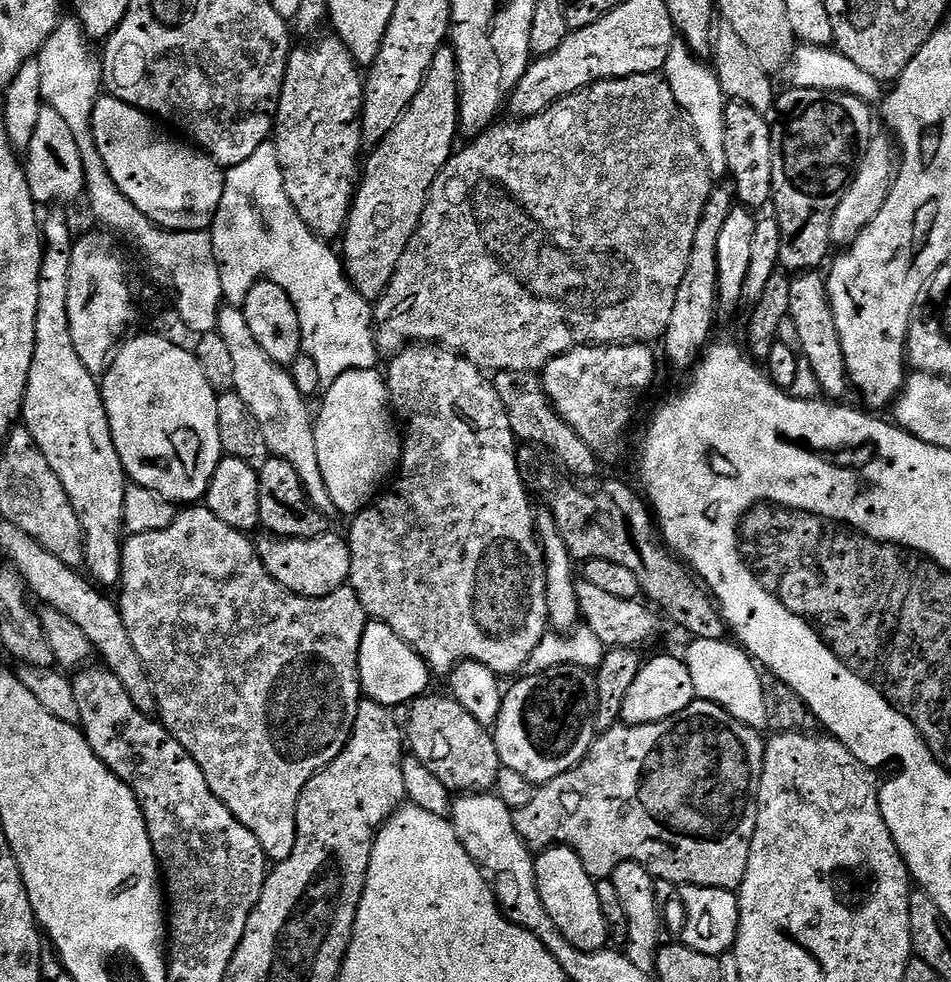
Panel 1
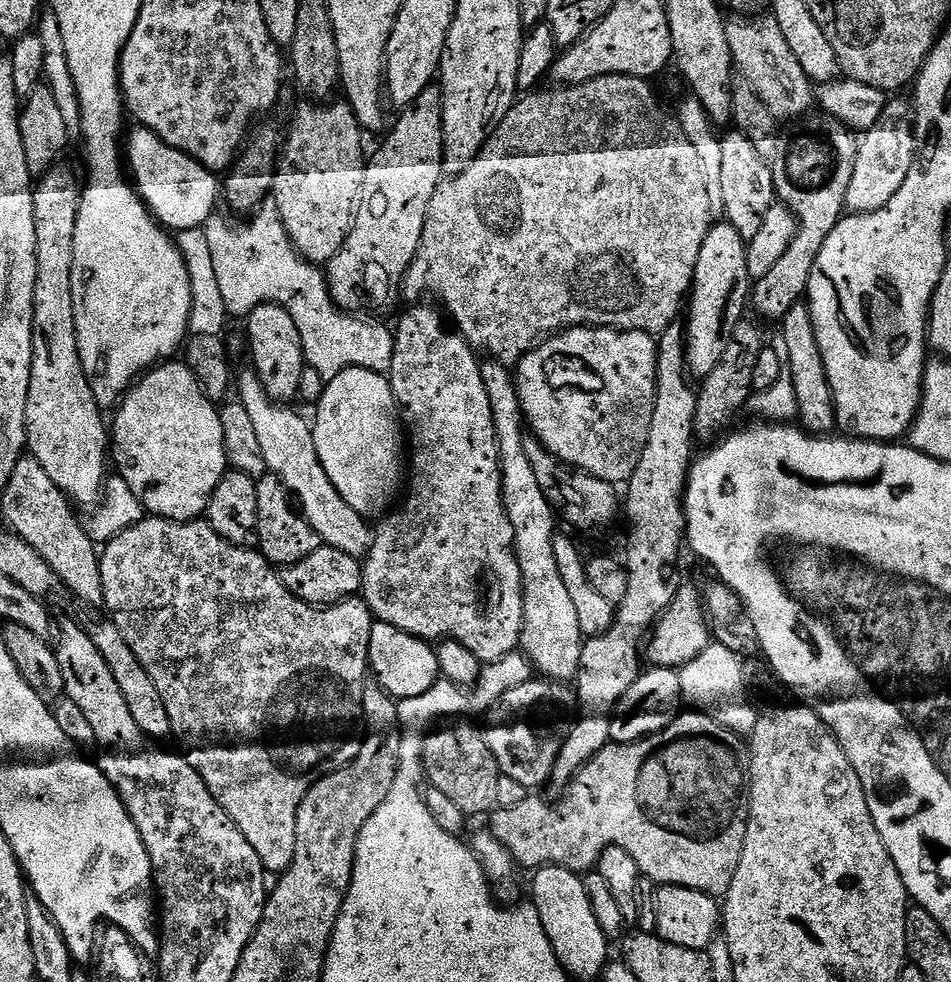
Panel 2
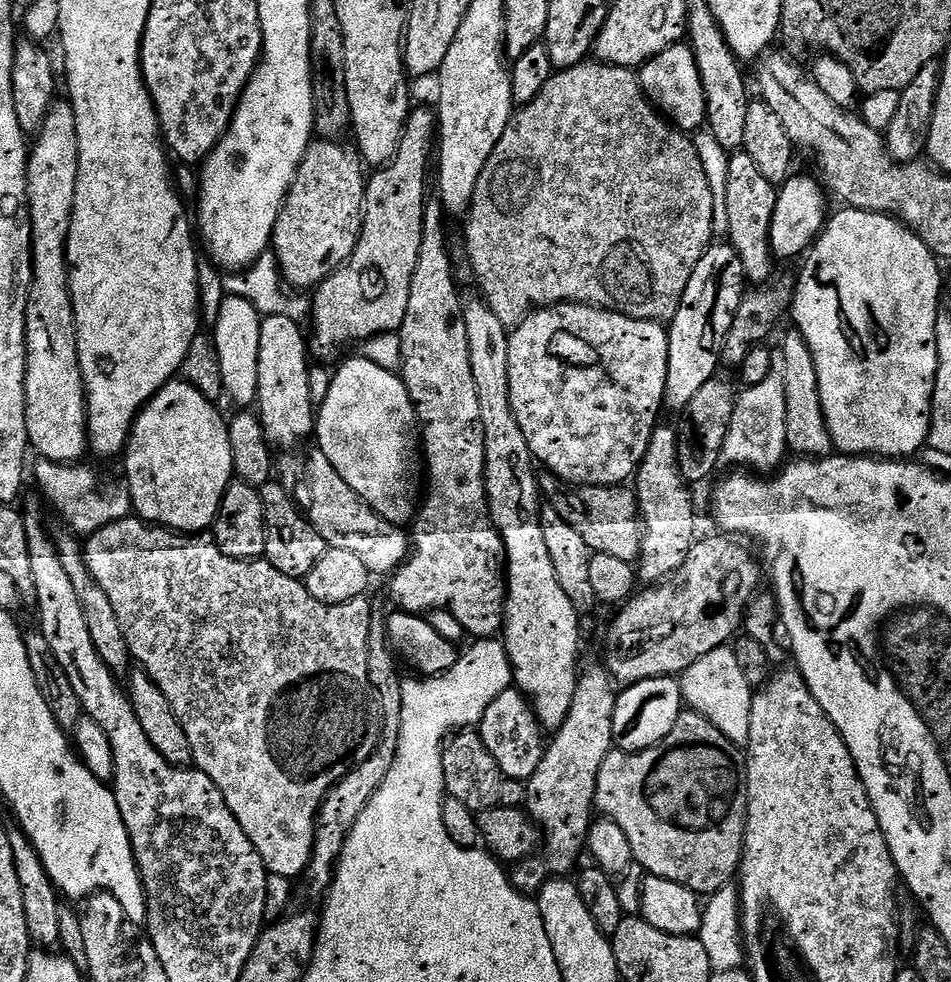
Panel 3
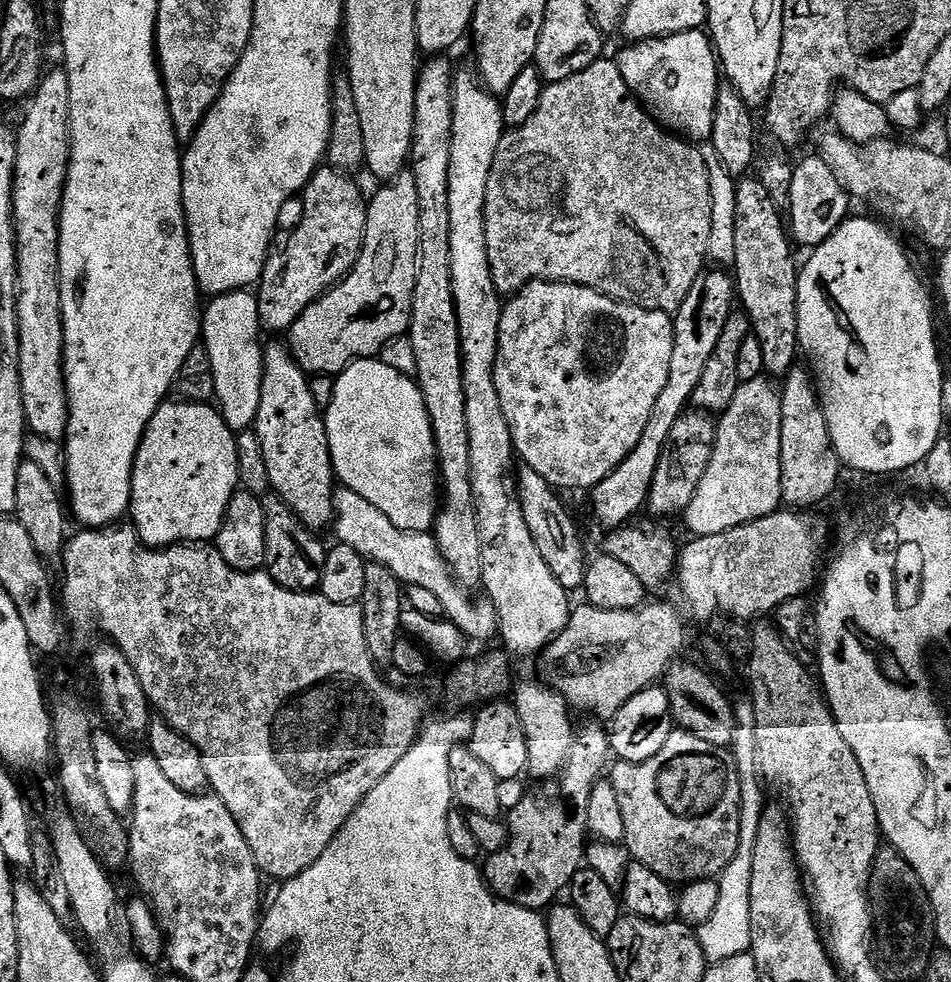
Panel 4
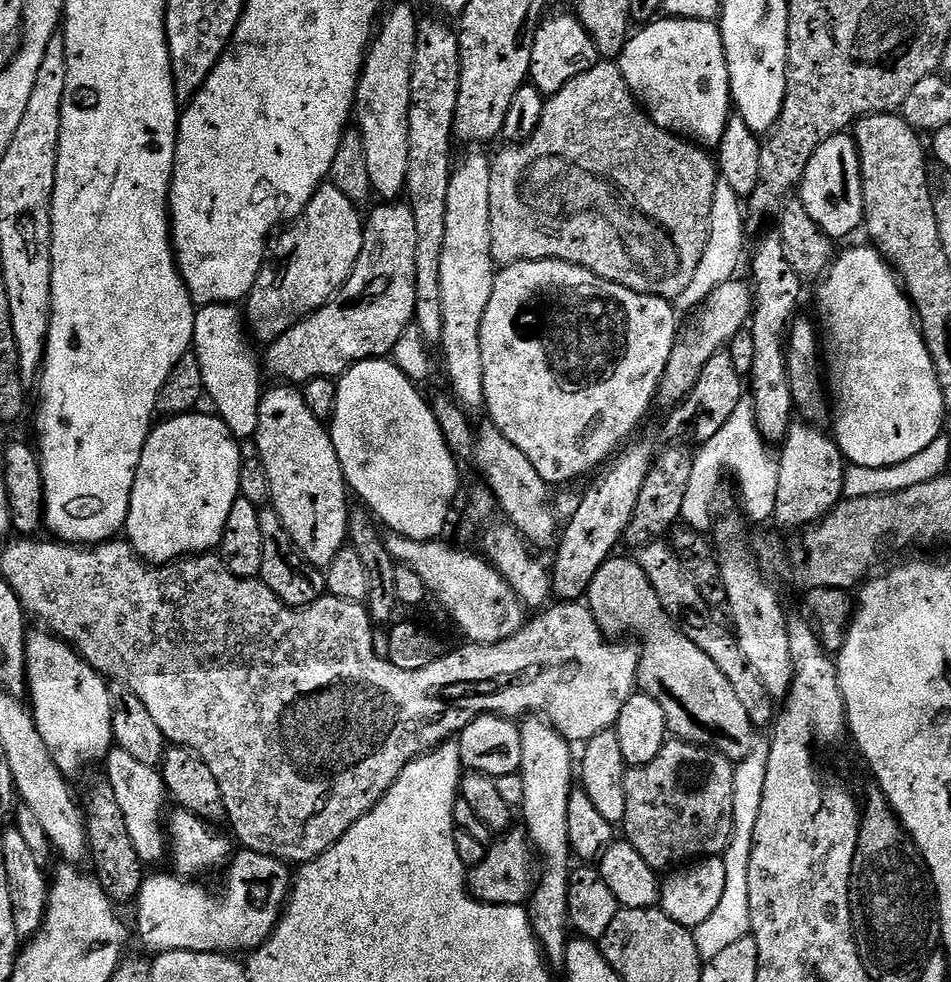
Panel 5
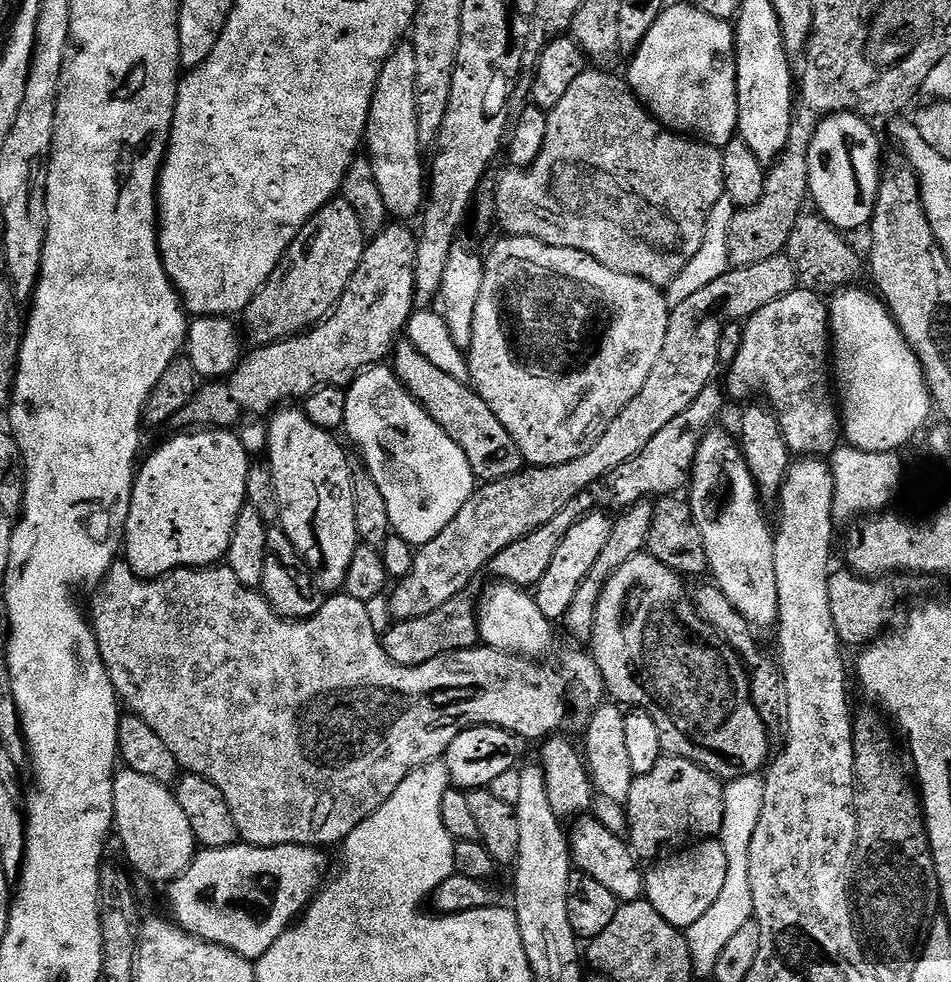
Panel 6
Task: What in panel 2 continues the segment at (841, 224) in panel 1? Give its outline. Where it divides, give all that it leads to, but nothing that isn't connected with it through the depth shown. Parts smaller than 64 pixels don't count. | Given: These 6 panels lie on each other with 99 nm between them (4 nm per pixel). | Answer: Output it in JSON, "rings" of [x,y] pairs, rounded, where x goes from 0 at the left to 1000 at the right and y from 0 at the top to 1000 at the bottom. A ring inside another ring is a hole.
{"rings":[[[938,100],[931,105],[927,120],[919,124],[903,140],[904,152],[900,158],[898,177],[894,181],[894,193],[890,193],[889,213],[896,218],[927,214],[948,193],[957,173],[965,166],[965,123],[958,105]]]}

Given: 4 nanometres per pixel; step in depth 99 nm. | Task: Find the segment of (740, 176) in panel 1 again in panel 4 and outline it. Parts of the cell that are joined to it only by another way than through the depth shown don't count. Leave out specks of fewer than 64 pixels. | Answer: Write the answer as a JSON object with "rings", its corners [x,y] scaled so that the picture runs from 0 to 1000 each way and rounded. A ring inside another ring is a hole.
{"rings":[[[787,177],[775,186],[774,189],[774,209],[772,210],[772,288],[776,298],[776,305],[781,317],[787,319],[787,326],[791,329],[790,341],[797,344],[797,349],[801,351],[801,369],[803,370],[804,380],[812,385],[823,385],[828,383],[829,379],[838,374],[839,367],[837,367],[837,358],[839,363],[839,355],[841,354],[841,345],[839,344],[839,295],[837,294],[837,282],[839,280],[839,265],[833,262],[833,253],[835,254],[834,245],[831,243],[830,233],[820,225],[822,220],[821,213],[817,212],[814,204],[810,202],[809,195],[802,189],[802,185],[794,178]]]}

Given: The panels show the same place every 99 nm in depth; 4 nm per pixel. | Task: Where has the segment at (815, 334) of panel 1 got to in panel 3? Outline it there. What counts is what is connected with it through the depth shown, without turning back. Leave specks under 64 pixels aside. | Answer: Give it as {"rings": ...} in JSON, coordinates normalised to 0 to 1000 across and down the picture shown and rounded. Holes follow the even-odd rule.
{"rings":[[[830,336],[824,347],[818,350],[826,360],[826,452],[841,466],[865,466],[876,463],[877,457],[873,438],[869,434],[869,426],[864,418],[864,405],[860,393],[860,377],[856,373],[856,360],[852,360],[852,352],[848,344],[836,336]]]}

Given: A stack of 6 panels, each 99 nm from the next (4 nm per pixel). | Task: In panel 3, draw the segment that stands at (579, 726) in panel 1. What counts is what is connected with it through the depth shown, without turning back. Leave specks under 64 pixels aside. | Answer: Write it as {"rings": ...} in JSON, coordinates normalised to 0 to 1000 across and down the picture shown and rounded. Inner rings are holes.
{"rings":[[[535,703],[524,707],[524,711],[515,715],[515,720],[505,733],[503,744],[511,764],[519,768],[519,776],[524,776],[526,787],[533,793],[553,796],[559,791],[562,784],[566,784],[566,776],[570,776],[572,771],[574,749],[564,732],[564,724],[550,705]]]}

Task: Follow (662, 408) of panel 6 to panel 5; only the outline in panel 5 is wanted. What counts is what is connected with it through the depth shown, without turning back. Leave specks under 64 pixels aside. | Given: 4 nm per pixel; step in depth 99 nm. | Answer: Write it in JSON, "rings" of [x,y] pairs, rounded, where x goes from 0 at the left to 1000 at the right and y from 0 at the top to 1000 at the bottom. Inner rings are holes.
{"rings":[[[772,283],[751,295],[740,309],[732,314],[732,326],[726,327],[720,334],[718,331],[717,337],[711,343],[711,351],[694,390],[693,410],[702,411],[701,413],[716,411],[730,397],[742,369],[747,369],[751,360],[762,357],[778,335],[790,327],[793,298],[785,286],[777,285]]]}

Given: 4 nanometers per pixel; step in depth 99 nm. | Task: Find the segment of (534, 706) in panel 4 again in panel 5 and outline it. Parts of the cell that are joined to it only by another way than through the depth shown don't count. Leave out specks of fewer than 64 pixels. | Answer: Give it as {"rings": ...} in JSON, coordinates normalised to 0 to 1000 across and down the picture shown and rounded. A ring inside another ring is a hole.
{"rings":[[[564,727],[556,728],[547,737],[547,746],[549,780],[545,789],[549,792],[551,808],[546,822],[551,826],[549,839],[555,848],[555,854],[570,877],[566,884],[564,903],[560,904],[554,922],[555,933],[559,937],[559,946],[573,979],[577,983],[589,984],[593,981],[599,956],[595,910],[597,890],[604,873],[595,845],[595,821],[604,801],[604,762],[591,752],[591,747],[587,747],[585,741]]]}

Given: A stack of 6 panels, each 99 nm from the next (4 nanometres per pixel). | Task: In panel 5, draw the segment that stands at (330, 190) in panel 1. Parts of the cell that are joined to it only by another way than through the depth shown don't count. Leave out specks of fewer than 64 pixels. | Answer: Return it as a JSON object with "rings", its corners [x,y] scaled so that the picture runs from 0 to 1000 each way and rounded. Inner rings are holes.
{"rings":[[[342,185],[311,221],[307,230],[311,232],[305,233],[291,248],[289,245],[284,264],[274,273],[259,303],[260,337],[270,347],[273,345],[274,351],[297,344],[301,336],[313,332],[313,328],[330,320],[361,293],[374,273],[376,259],[381,259],[384,225],[379,216],[360,193]]]}

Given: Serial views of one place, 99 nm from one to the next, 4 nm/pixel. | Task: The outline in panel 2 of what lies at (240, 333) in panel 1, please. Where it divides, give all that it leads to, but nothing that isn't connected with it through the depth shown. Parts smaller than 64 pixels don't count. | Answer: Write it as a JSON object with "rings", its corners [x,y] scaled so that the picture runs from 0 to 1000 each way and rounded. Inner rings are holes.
{"rings":[[[268,377],[257,379],[253,383],[251,380],[250,409],[263,421],[263,430],[271,441],[283,482],[299,490],[304,502],[313,510],[314,520],[336,545],[338,551],[346,558],[354,558],[375,568],[386,566],[391,559],[392,539],[389,534],[387,538],[388,531],[379,525],[376,519],[372,519],[372,515],[355,503],[355,499],[351,499],[351,491],[343,487],[343,479],[339,479],[339,470],[334,466],[329,433],[325,429],[323,432],[307,413],[287,407]]]}

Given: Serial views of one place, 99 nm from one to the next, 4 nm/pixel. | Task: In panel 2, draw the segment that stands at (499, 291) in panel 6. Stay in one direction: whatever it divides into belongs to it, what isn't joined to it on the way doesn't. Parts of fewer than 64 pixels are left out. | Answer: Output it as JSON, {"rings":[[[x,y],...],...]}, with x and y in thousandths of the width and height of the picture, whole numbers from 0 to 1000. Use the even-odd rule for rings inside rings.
{"rings":[[[599,334],[575,343],[554,358],[547,366],[545,378],[542,380],[543,396],[547,402],[547,415],[556,437],[562,439],[563,447],[568,448],[595,475],[611,481],[619,481],[625,487],[633,487],[649,495],[655,494],[671,479],[671,470],[675,466],[675,458],[679,458],[679,450],[683,446],[685,430],[688,426],[688,409],[690,408],[690,356],[692,350],[680,338],[654,338],[651,334]]]}

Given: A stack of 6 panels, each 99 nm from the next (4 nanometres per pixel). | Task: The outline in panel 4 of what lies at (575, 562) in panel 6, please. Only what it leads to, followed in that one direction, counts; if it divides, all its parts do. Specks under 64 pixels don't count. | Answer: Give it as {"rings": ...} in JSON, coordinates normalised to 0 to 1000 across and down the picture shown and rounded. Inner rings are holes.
{"rings":[[[753,276],[757,277],[737,277],[730,291],[726,291],[726,299],[721,299],[714,316],[709,319],[709,360],[705,360],[705,382],[700,385],[700,393],[696,393],[696,401],[692,401],[692,409],[688,409],[688,418],[683,418],[683,430],[679,430],[671,454],[667,454],[642,483],[621,498],[623,521],[635,540],[661,533],[670,524],[668,521],[678,516],[681,500],[688,491],[688,479],[692,479],[692,466],[700,446],[705,446],[705,437],[728,411],[730,397],[738,387],[738,377],[742,377],[742,369],[747,369],[747,360],[751,360],[751,352],[755,352],[759,332],[763,332],[766,322],[772,316],[776,298],[771,282],[761,278],[764,276]]]}

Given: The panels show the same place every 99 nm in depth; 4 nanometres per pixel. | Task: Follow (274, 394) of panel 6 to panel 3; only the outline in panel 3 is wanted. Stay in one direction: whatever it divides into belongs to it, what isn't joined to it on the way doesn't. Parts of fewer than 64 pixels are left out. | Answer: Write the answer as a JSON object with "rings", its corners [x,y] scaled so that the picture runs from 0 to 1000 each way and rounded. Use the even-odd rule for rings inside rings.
{"rings":[[[434,109],[429,115],[429,122],[425,125],[425,135],[419,145],[419,153],[414,157],[414,161],[403,171],[392,174],[386,180],[385,190],[383,193],[383,229],[379,235],[379,241],[374,247],[372,259],[367,263],[365,269],[360,270],[350,281],[344,281],[341,286],[331,294],[330,300],[326,305],[326,331],[328,330],[328,338],[326,334],[326,358],[329,364],[332,363],[333,368],[349,369],[345,367],[356,368],[359,366],[358,357],[366,354],[369,350],[374,352],[382,351],[384,346],[392,346],[395,342],[407,342],[409,340],[420,339],[423,328],[427,324],[427,312],[431,308],[431,287],[435,283],[435,271],[440,267],[440,255],[444,251],[444,226],[446,225],[446,210],[448,207],[448,199],[446,200],[446,178],[450,175],[450,162],[455,162],[456,148],[461,143],[461,118],[457,113],[454,114],[450,110]]]}

